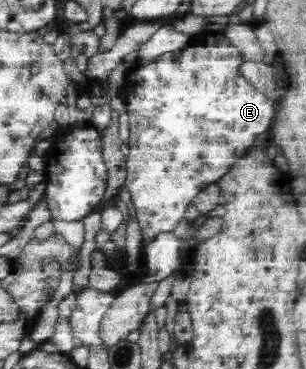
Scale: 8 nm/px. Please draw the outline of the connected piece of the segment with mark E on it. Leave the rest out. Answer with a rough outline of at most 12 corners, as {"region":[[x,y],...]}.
{"region":[[226,35],[129,68],[125,186],[174,233],[276,115]]}

